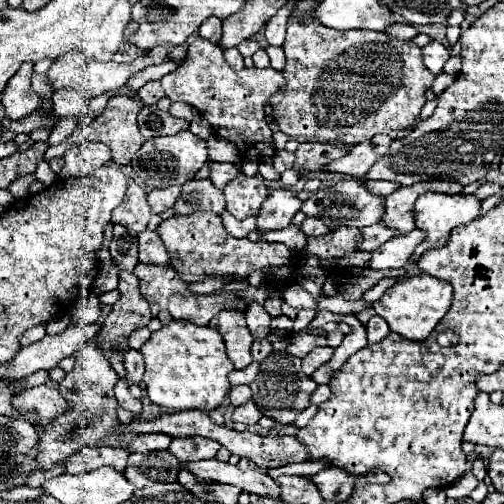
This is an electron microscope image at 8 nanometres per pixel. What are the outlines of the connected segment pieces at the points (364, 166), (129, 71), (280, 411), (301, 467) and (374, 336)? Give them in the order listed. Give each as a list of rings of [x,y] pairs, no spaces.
[[[374,135],[372,139],[354,145],[342,159],[332,161],[326,171],[338,171],[338,173],[348,173],[356,179],[366,177],[368,169],[386,155],[388,147],[392,143],[392,137],[388,135]]]
[[[152,47],[150,51],[146,51],[146,55],[140,55],[138,59],[134,59],[132,63],[114,63],[114,61],[106,61],[106,63],[98,63],[94,59],[86,59],[86,55],[82,51],[76,51],[76,53],[68,53],[68,55],[62,55],[58,57],[50,69],[46,71],[50,83],[54,89],[62,89],[62,87],[74,87],[74,89],[80,89],[80,91],[86,91],[86,95],[92,99],[96,95],[102,95],[102,93],[108,93],[108,91],[114,91],[122,85],[126,85],[126,81],[136,75],[138,71],[142,71],[144,67],[148,65],[158,65],[162,63],[164,59],[168,57],[168,51],[166,47]]]
[[[286,349],[282,351],[272,351],[264,361],[260,361],[260,371],[256,379],[250,383],[252,389],[252,399],[258,403],[260,411],[266,417],[276,419],[282,425],[290,425],[296,421],[296,417],[310,407],[310,395],[316,391],[316,383],[312,377],[302,375],[300,377],[300,359],[290,355]]]
[[[312,459],[312,461],[288,463],[288,465],[270,469],[270,471],[266,471],[266,475],[270,475],[272,479],[276,479],[276,477],[280,477],[280,475],[316,475],[318,471],[328,469],[328,467],[330,467],[330,463],[314,463],[314,459]]]
[[[374,315],[366,325],[366,333],[368,333],[368,345],[374,345],[374,343],[382,341],[390,333],[390,327],[382,317]]]

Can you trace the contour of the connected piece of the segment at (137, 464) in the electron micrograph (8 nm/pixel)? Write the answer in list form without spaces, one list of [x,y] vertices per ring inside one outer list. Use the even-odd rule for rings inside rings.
[[[170,451],[156,453],[130,453],[128,467],[124,471],[126,479],[138,489],[158,483],[158,481],[176,481],[180,471],[178,459]]]

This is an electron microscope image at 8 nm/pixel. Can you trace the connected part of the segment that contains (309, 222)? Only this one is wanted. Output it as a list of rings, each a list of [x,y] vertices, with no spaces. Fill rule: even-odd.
[[[306,217],[300,229],[302,229],[302,233],[306,237],[322,237],[322,235],[326,235],[328,227],[320,219],[316,219],[316,217]]]

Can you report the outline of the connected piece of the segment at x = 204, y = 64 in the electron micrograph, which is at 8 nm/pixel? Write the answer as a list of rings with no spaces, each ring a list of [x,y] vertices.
[[[200,35],[188,47],[188,55],[180,61],[178,69],[160,79],[166,97],[170,101],[184,101],[196,107],[202,117],[208,119],[214,133],[222,139],[232,141],[244,159],[266,161],[274,153],[272,131],[266,121],[264,107],[270,103],[270,97],[286,87],[286,79],[278,69],[244,69],[234,71],[222,57],[218,43],[210,43]]]

